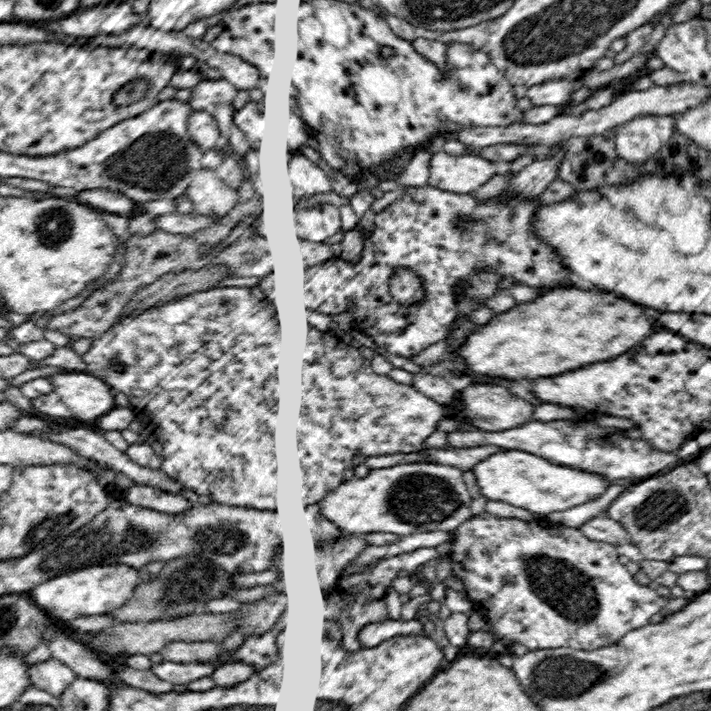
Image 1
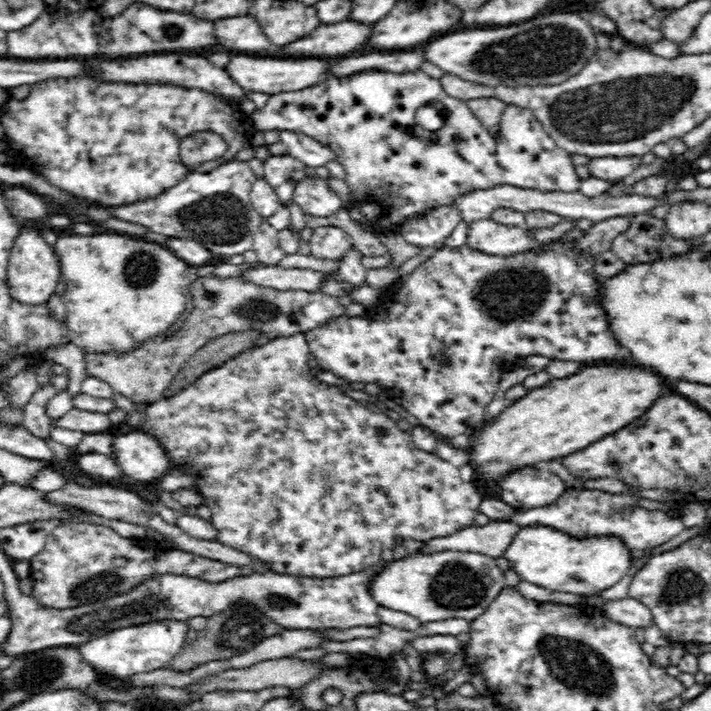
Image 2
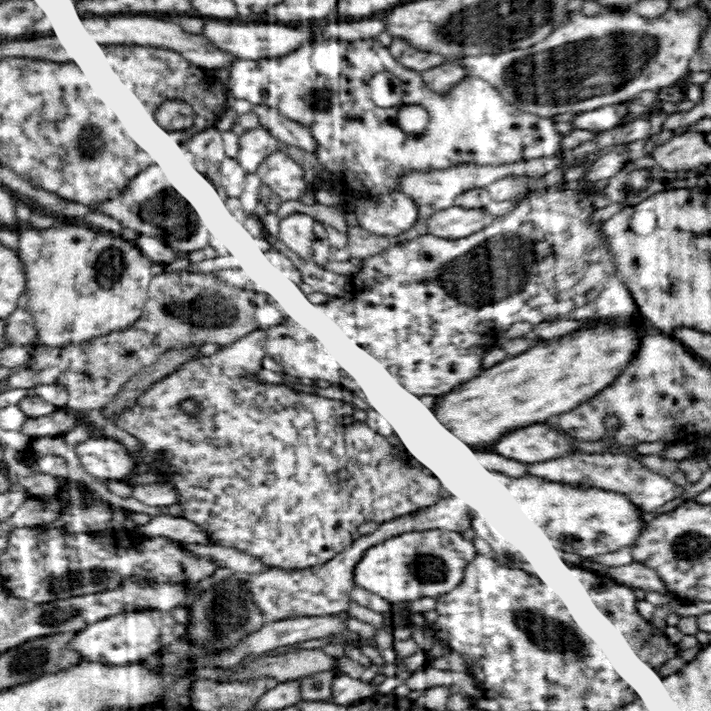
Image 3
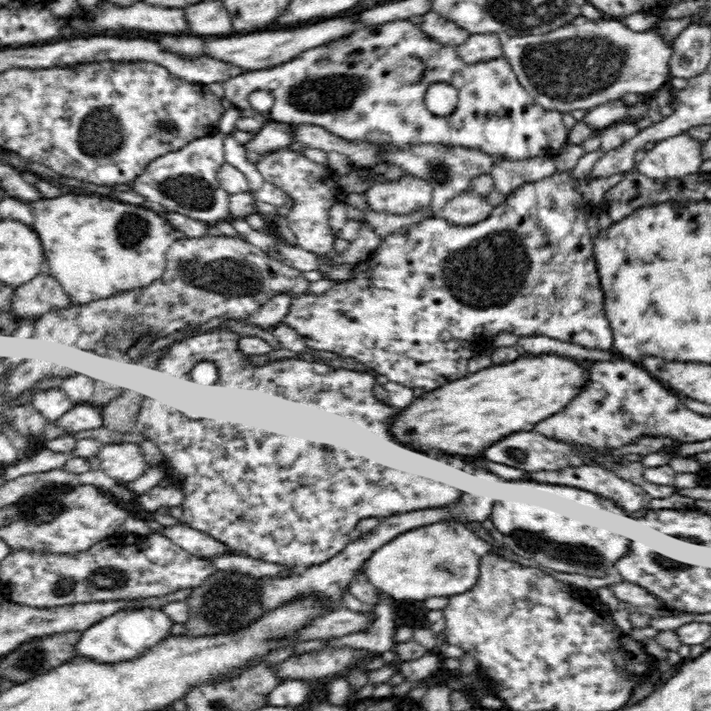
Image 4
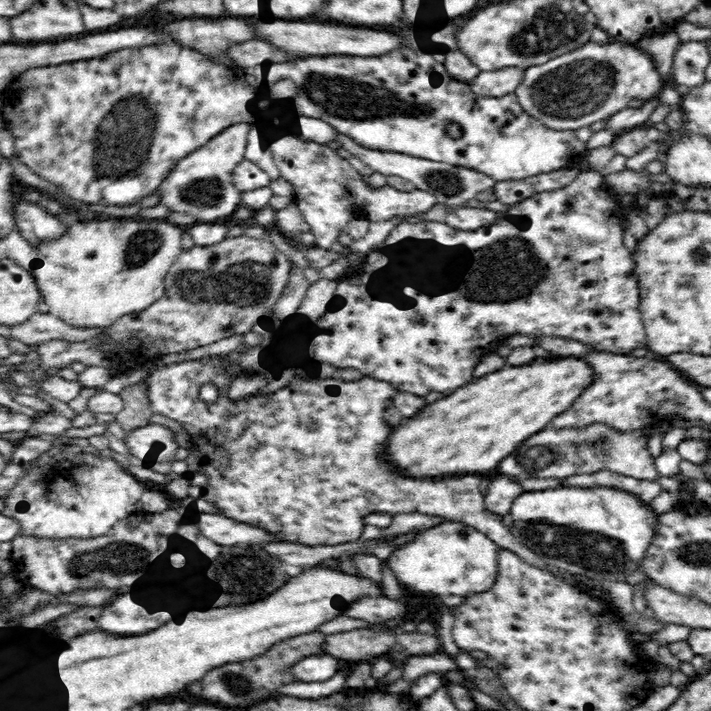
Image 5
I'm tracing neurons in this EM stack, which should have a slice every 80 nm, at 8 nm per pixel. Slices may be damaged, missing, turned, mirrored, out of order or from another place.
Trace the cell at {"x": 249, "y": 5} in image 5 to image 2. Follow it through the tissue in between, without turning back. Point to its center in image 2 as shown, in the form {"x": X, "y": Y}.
{"x": 242, "y": 34}

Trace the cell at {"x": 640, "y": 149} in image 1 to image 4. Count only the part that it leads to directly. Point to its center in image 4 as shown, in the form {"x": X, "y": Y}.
{"x": 681, "y": 156}

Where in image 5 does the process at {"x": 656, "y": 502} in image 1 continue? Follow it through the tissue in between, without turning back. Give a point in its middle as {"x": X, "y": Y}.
{"x": 700, "y": 553}

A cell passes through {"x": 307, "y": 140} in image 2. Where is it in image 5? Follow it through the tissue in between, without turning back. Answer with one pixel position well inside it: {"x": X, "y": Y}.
{"x": 452, "y": 185}

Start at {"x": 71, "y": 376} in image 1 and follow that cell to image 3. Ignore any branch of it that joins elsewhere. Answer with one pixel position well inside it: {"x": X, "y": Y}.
{"x": 108, "y": 460}

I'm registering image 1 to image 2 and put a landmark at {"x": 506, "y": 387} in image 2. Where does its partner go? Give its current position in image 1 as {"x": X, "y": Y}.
{"x": 466, "y": 312}

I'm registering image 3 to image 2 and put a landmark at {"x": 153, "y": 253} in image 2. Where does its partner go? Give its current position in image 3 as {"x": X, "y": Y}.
{"x": 113, "y": 251}

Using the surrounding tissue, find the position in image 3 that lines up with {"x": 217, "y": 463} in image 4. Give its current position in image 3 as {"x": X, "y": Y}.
{"x": 225, "y": 459}

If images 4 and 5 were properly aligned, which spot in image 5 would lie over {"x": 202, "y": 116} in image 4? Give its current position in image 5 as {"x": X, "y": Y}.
{"x": 224, "y": 104}

